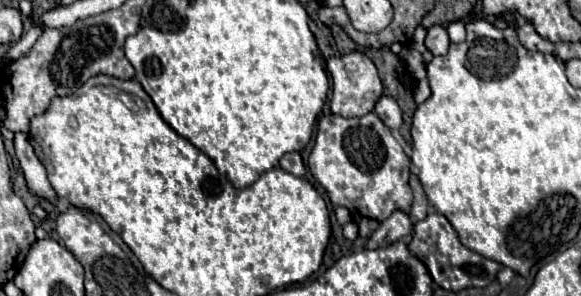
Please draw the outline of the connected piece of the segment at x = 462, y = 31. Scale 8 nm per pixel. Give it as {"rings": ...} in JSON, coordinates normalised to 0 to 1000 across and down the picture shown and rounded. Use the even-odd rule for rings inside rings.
{"rings":[[[778,74],[778,81],[771,81],[768,101],[771,101],[771,122],[778,142],[795,142],[802,128],[802,95],[795,74]]]}

